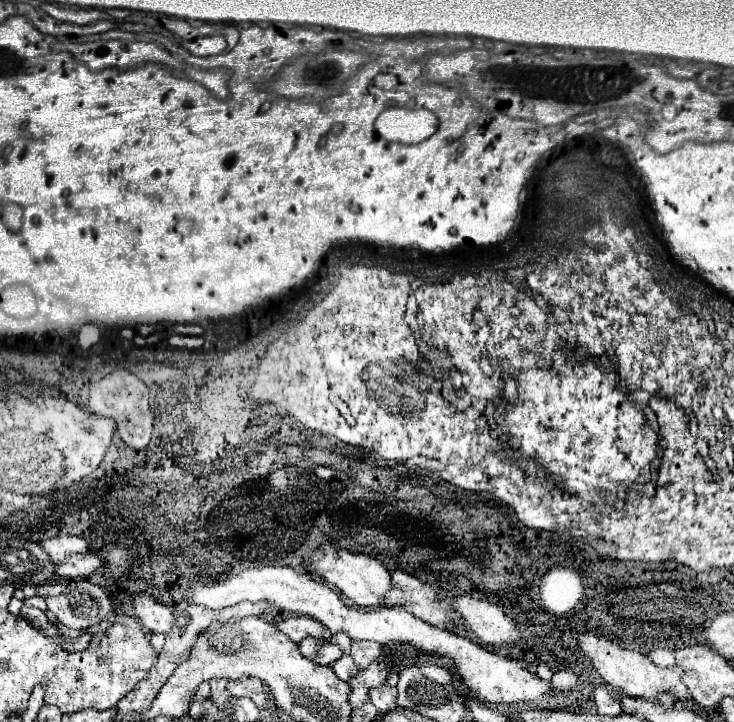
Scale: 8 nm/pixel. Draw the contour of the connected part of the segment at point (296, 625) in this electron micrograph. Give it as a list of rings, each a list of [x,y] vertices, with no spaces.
[[[292,616],[292,618],[284,618],[276,624],[276,628],[280,632],[284,632],[286,636],[290,636],[290,640],[300,642],[306,636],[318,636],[318,638],[328,638],[330,632],[314,618],[304,618],[304,616]]]

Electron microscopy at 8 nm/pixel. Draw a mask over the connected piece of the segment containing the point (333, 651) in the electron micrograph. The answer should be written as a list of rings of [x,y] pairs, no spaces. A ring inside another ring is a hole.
[[[324,644],[321,646],[320,652],[318,652],[318,656],[314,658],[314,662],[320,664],[320,666],[328,666],[330,662],[334,662],[334,660],[341,657],[342,651],[337,645]]]

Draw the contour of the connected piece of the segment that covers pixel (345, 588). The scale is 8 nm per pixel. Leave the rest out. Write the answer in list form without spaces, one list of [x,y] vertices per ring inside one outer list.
[[[326,546],[322,550],[318,550],[312,556],[312,566],[314,570],[326,578],[332,586],[336,586],[344,596],[348,596],[356,606],[364,606],[364,608],[378,608],[384,606],[384,598],[388,594],[388,590],[392,588],[392,576],[390,572],[372,556],[364,556],[364,554],[352,554],[348,550],[342,548],[332,548]]]

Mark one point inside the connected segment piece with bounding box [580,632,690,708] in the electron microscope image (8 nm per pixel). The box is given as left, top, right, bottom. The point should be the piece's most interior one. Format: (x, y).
(630, 672)

